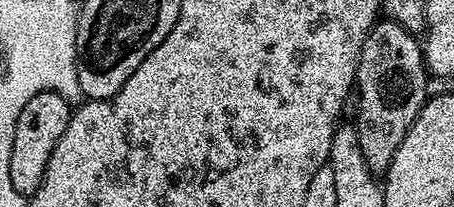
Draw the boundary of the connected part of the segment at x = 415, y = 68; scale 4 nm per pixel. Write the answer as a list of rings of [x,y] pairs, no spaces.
[[[378,20],[363,43],[355,82],[359,147],[363,147],[363,159],[367,159],[367,167],[375,175],[388,170],[395,159],[395,151],[399,151],[399,143],[403,143],[407,131],[411,131],[419,111],[425,106],[425,77],[422,42],[399,23]]]

